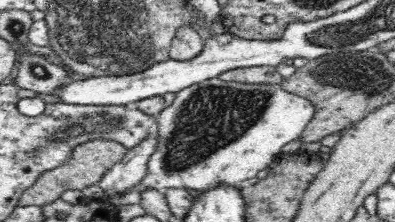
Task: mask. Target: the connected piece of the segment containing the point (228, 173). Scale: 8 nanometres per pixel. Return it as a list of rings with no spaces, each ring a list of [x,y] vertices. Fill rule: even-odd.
[[[213,77],[211,79],[205,79],[205,81],[199,81],[199,83],[193,83],[185,89],[181,89],[176,93],[174,101],[169,105],[165,106],[157,115],[155,126],[153,132],[155,133],[155,138],[157,138],[157,143],[155,143],[155,149],[149,157],[149,163],[147,163],[147,173],[141,183],[138,183],[135,187],[131,188],[126,194],[122,196],[115,196],[112,199],[114,205],[129,205],[132,203],[138,203],[139,201],[139,191],[148,187],[149,189],[166,190],[166,189],[193,189],[193,191],[207,191],[213,188],[218,188],[219,186],[229,186],[235,187],[237,183],[245,181],[245,179],[251,179],[255,177],[258,171],[261,169],[267,169],[272,160],[281,153],[281,147],[286,143],[291,143],[291,141],[297,140],[297,137],[301,135],[301,131],[305,129],[309,119],[313,117],[313,104],[301,96],[295,96],[283,88],[281,84],[269,85],[269,84],[245,84],[237,82],[226,82],[219,77]]]

